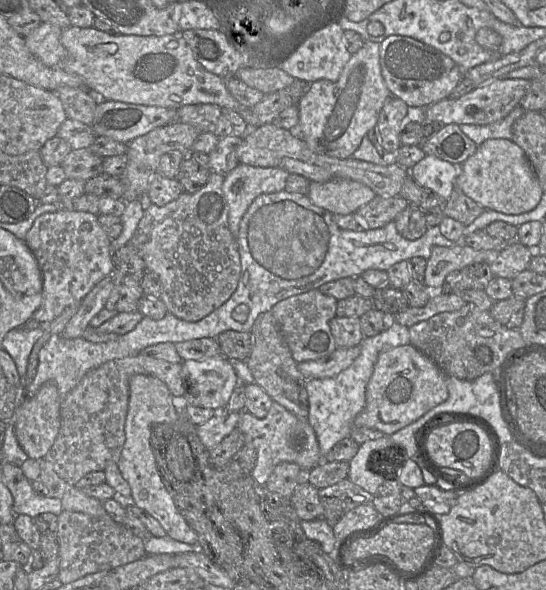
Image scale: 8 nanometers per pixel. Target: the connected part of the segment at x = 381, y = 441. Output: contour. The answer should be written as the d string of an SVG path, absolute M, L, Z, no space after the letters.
M384 435L375 440L368 440L359 446L357 454L350 460L350 470L348 479L360 486L372 495L375 494L378 487L384 483L380 476L368 471L366 465L370 454L378 450L375 459L378 465L383 462L382 453L385 448L392 446L390 435Z

